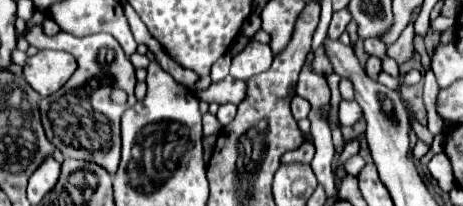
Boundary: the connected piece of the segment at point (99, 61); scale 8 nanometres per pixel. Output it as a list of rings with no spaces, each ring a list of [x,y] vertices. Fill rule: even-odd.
[[[33,26],[25,40],[39,48],[39,50],[63,50],[75,56],[77,70],[71,76],[71,80],[57,90],[55,94],[41,100],[41,122],[47,134],[47,140],[63,152],[67,158],[75,160],[93,160],[99,166],[103,166],[107,172],[115,174],[119,160],[121,160],[121,132],[119,132],[119,120],[121,114],[131,108],[137,100],[133,96],[133,88],[137,84],[135,80],[135,68],[131,60],[125,56],[123,48],[111,34],[93,34],[77,38],[67,32],[59,32],[55,36],[45,36],[41,26]],[[121,88],[127,92],[127,104],[113,104],[111,102],[111,90]]]

